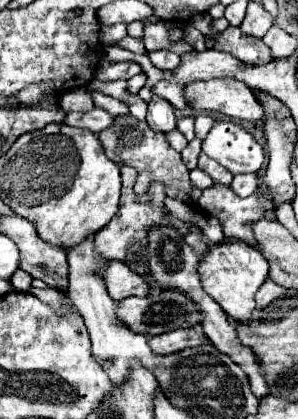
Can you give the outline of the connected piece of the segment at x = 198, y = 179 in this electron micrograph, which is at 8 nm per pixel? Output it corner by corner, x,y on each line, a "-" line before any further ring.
195,168
195,170
191,170
191,182
199,188
199,190
205,190
205,188
211,188
215,182
203,172
203,170
199,170
199,168

